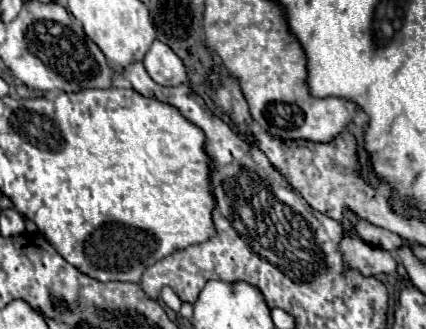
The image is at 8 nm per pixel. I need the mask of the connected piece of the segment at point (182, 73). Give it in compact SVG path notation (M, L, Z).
M154 40L144 56L144 66L150 78L160 86L180 86L188 82L184 62L172 52L170 46Z

